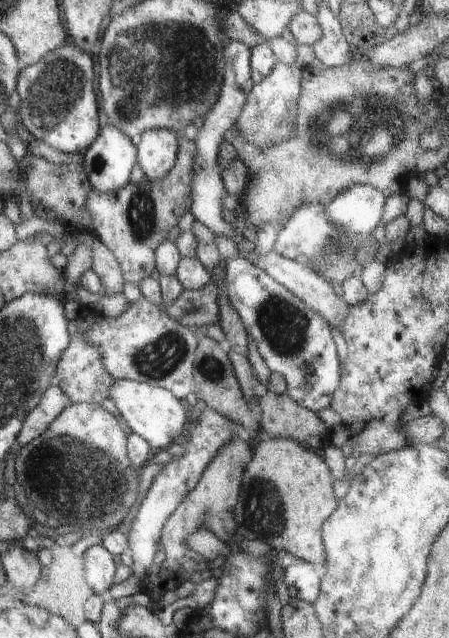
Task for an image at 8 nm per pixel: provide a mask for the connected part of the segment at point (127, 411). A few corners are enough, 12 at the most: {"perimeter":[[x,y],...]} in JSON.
{"perimeter":[[118,380],[110,396],[154,452],[189,419],[162,387]]}

